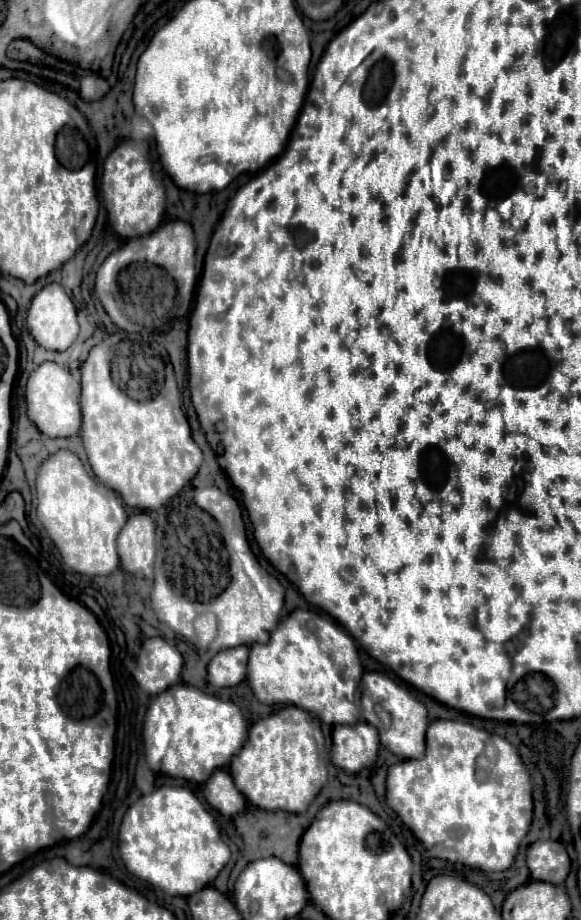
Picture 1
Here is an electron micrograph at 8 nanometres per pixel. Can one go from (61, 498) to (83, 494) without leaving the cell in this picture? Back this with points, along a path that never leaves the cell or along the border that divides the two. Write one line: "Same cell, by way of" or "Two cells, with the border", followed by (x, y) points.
Same cell, by way of (71, 495)

